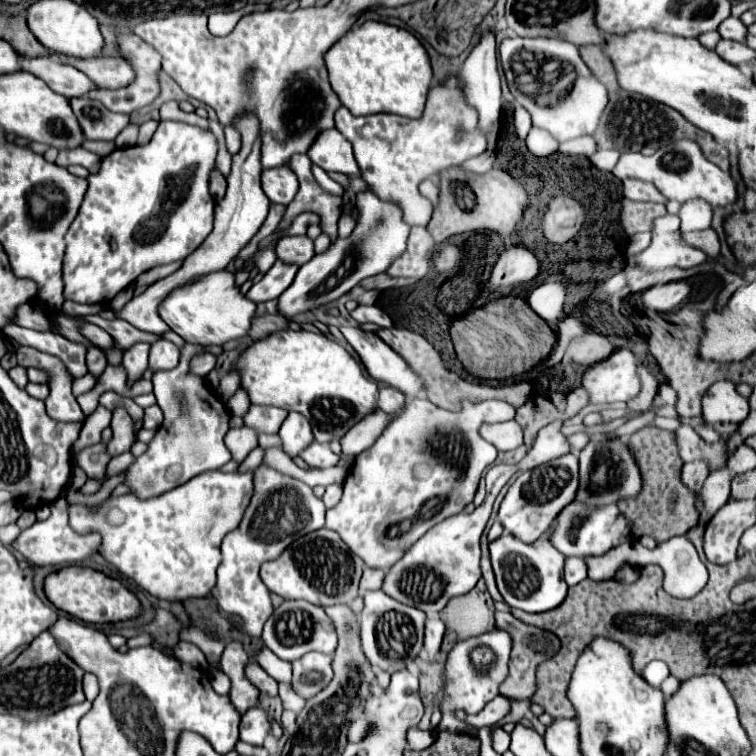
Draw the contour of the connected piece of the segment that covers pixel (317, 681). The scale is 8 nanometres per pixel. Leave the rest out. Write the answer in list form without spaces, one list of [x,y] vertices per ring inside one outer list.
[[[307,653],[305,657],[293,661],[293,679],[291,689],[303,697],[309,699],[317,695],[333,677],[331,669],[331,655],[323,653]]]

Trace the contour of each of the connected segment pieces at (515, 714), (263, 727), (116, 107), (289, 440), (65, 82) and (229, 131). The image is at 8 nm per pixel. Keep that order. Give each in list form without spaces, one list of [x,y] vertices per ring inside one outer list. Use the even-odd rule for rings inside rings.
[[[509,699],[509,703],[511,703],[511,709],[509,709],[509,713],[507,713],[507,717],[503,717],[501,721],[501,725],[505,723],[518,723],[521,718],[525,717],[525,719],[529,719],[531,721],[531,725],[538,733],[543,733],[545,731],[545,727],[543,724],[537,721],[537,717],[529,711],[529,703],[525,703],[525,701],[519,701],[519,699]]]
[[[253,707],[241,717],[241,727],[239,727],[239,739],[251,745],[263,745],[267,733],[271,729],[269,719],[265,717],[261,707]]]
[[[121,33],[121,35],[117,35],[117,47],[119,47],[119,55],[123,59],[127,59],[127,63],[131,63],[131,67],[135,67],[135,83],[129,83],[127,87],[121,87],[121,89],[91,91],[91,95],[87,95],[87,97],[89,99],[99,99],[113,113],[131,115],[133,111],[151,105],[159,97],[159,93],[161,93],[161,87],[159,87],[161,59],[159,59],[159,51],[155,51],[149,43],[145,43],[143,39],[139,39],[135,33],[127,33],[127,35]]]
[[[289,413],[289,417],[285,419],[285,423],[279,429],[279,437],[281,437],[281,445],[285,455],[289,455],[291,459],[297,457],[303,449],[307,449],[313,441],[313,433],[311,433],[311,423],[301,415],[301,413]]]
[[[19,55],[19,65],[23,71],[33,73],[35,77],[43,79],[53,91],[59,95],[71,99],[71,97],[85,97],[87,91],[97,89],[97,85],[81,71],[77,71],[71,65],[61,63],[55,57],[39,57],[39,59],[27,59]]]
[[[225,127],[223,131],[225,131],[225,143],[227,143],[227,151],[229,151],[231,155],[235,155],[235,153],[239,151],[239,147],[241,147],[239,133],[237,133],[233,127]]]

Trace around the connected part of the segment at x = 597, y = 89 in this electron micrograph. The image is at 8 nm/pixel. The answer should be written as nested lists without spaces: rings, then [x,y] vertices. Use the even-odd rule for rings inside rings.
[[[515,37],[499,45],[499,57],[511,95],[529,111],[535,127],[549,131],[559,143],[581,135],[593,135],[601,111],[607,105],[607,89],[587,69],[573,43]],[[537,79],[549,79],[545,81],[549,91],[537,91]]]

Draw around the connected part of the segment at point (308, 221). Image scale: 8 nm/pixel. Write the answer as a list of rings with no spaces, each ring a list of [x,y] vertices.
[[[301,213],[293,219],[287,235],[305,235],[309,225],[319,225],[319,215],[315,213]]]

